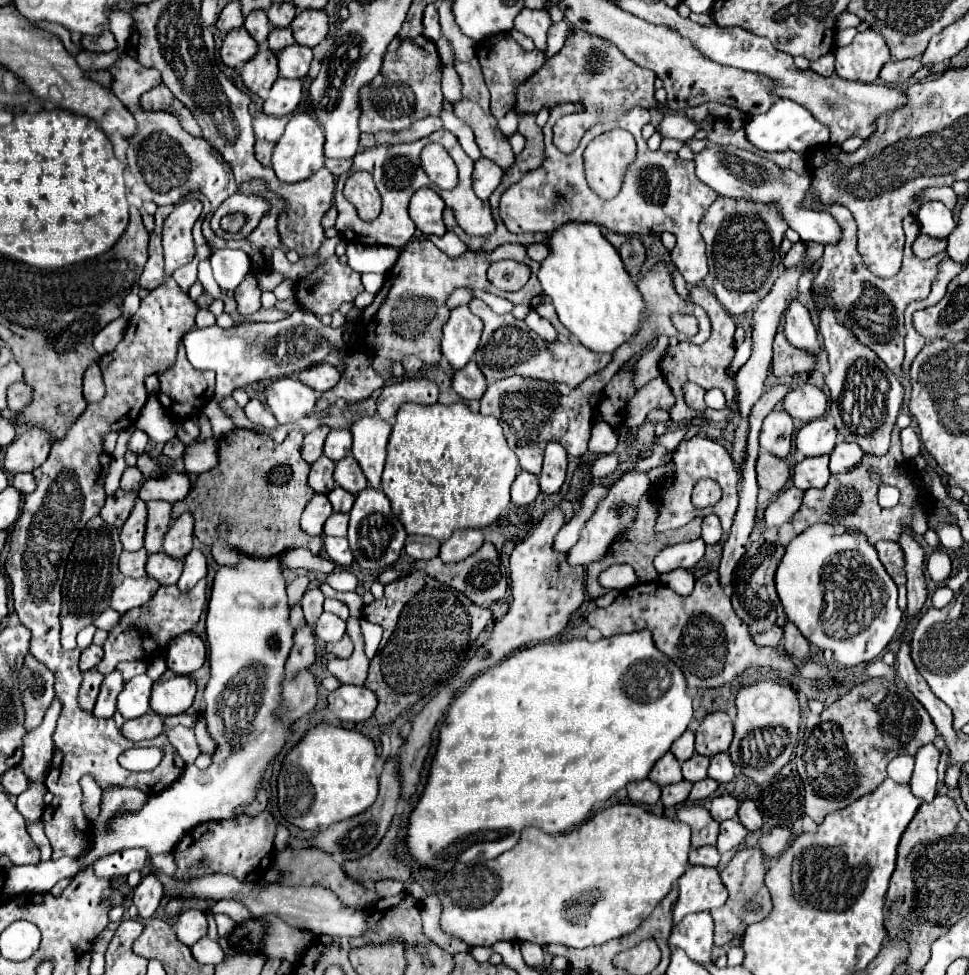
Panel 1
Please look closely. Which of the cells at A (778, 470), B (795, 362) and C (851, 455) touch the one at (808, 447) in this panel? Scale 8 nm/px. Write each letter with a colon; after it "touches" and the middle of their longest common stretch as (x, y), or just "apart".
A: apart
B: apart
C: touches (835, 446)

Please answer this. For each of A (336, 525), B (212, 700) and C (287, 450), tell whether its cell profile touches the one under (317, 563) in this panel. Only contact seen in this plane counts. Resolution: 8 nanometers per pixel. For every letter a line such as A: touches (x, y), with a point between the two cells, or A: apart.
A: apart
B: touches (280, 564)
C: touches (300, 547)

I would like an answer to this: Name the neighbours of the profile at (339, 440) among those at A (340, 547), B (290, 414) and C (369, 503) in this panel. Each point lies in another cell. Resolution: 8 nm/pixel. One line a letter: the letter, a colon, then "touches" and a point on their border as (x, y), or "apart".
A: apart
B: apart
C: apart

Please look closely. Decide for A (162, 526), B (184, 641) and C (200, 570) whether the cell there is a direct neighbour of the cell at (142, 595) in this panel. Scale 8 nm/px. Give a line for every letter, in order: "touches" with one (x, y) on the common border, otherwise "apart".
A: apart
B: apart
C: apart

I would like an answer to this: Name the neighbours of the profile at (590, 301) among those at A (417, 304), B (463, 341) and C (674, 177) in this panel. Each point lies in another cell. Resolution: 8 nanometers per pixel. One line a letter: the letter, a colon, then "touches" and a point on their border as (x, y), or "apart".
A: touches (539, 281)
B: apart
C: touches (579, 222)

